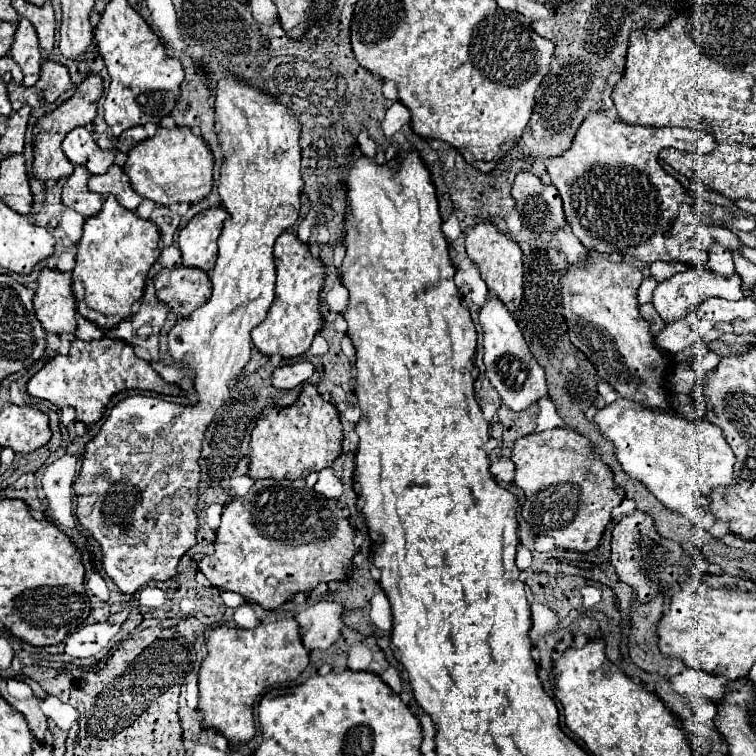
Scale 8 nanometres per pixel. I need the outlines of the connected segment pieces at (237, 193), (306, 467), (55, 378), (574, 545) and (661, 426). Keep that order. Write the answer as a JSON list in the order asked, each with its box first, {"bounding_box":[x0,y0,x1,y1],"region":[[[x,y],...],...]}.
[{"bounding_box":[77,77,303,595],"region":[[[225,77],[215,93],[215,121],[221,125],[219,143],[225,153],[221,167],[219,195],[231,215],[223,223],[219,237],[219,257],[213,267],[211,299],[195,309],[189,317],[181,317],[167,333],[169,355],[173,361],[183,361],[183,367],[193,371],[193,389],[197,393],[195,405],[177,405],[149,395],[129,395],[117,401],[101,425],[99,433],[85,445],[81,459],[81,473],[77,477],[77,521],[99,541],[103,549],[103,569],[113,583],[127,595],[133,595],[147,583],[167,581],[177,573],[179,559],[195,545],[197,531],[197,501],[199,501],[199,457],[207,427],[217,409],[227,401],[231,383],[241,375],[251,357],[251,329],[257,327],[275,295],[275,239],[291,229],[299,217],[299,197],[303,189],[301,179],[301,147],[299,123],[285,105],[277,99],[247,87],[245,81]]]},{"bounding_box":[251,383,343,479],"region":[[[303,383],[303,391],[297,403],[289,407],[265,407],[263,417],[251,431],[251,479],[297,479],[307,477],[311,471],[331,467],[335,457],[341,453],[343,427],[339,413],[333,403],[325,401],[311,383]]]},{"bounding_box":[27,337,181,425],"region":[[[101,337],[97,341],[75,339],[67,355],[55,355],[27,383],[27,393],[31,397],[47,399],[57,407],[73,407],[77,411],[77,419],[85,425],[97,423],[103,417],[109,399],[125,389],[147,389],[163,395],[181,393],[177,385],[165,383],[145,359],[137,357],[133,345],[111,337]]]},{"bounding_box":[513,427,625,551],"region":[[[555,427],[543,433],[519,437],[513,445],[515,485],[525,491],[523,519],[535,535],[549,535],[561,549],[593,551],[599,547],[611,511],[625,493],[613,483],[611,469],[593,453],[591,443],[573,429]]]},{"bounding_box":[595,399,735,513],"region":[[[627,399],[603,407],[595,415],[603,437],[613,443],[615,457],[625,475],[641,481],[667,509],[685,513],[701,497],[709,497],[715,487],[735,485],[735,455],[723,431],[707,419],[689,421],[673,411],[651,411]]]}]

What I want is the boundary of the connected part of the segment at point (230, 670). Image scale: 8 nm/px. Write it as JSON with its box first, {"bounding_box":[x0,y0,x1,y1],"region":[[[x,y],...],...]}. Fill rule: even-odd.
{"bounding_box":[199,617,307,743],"region":[[[285,617],[285,619],[281,619],[281,621],[277,621],[277,623],[267,623],[267,625],[257,625],[255,629],[239,629],[239,627],[215,627],[211,633],[209,633],[209,637],[207,637],[207,647],[209,647],[209,655],[207,655],[207,659],[205,659],[205,663],[201,665],[201,669],[199,669],[199,709],[205,713],[205,717],[203,717],[203,725],[205,727],[211,727],[211,729],[217,729],[217,731],[221,731],[231,743],[245,743],[245,741],[249,741],[249,739],[253,739],[253,735],[255,735],[255,719],[253,719],[253,705],[255,705],[255,701],[259,699],[259,695],[263,693],[263,689],[267,687],[267,685],[277,685],[277,683],[285,683],[285,681],[293,681],[293,679],[289,679],[289,665],[293,663],[291,661],[291,655],[295,653],[297,657],[301,657],[301,653],[303,651],[307,651],[305,647],[303,647],[303,643],[301,643],[301,633],[299,633],[299,623],[293,619],[293,617]]]}

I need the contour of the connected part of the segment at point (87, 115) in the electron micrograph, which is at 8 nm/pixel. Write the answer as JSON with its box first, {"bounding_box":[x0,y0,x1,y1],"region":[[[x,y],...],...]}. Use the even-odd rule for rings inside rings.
{"bounding_box":[33,75,103,181],"region":[[[89,75],[73,93],[73,97],[69,97],[67,101],[63,101],[57,109],[45,113],[37,123],[35,123],[35,129],[33,131],[39,131],[33,139],[33,153],[35,153],[35,159],[33,159],[33,175],[39,179],[39,181],[59,181],[67,175],[71,175],[71,171],[75,169],[73,163],[63,155],[61,151],[61,141],[65,139],[65,135],[79,127],[79,125],[87,125],[95,119],[97,115],[97,101],[99,97],[103,95],[103,81],[99,75]]]}

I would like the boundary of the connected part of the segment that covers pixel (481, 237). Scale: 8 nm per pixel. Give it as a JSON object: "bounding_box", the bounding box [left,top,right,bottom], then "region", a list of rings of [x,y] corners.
{"bounding_box":[465,223,525,313],"region":[[[479,223],[475,227],[469,227],[465,247],[467,247],[469,259],[479,267],[489,293],[493,293],[513,313],[519,307],[519,301],[523,297],[523,275],[525,275],[523,273],[523,253],[519,245],[511,241],[507,235],[499,233],[495,225]]]}

